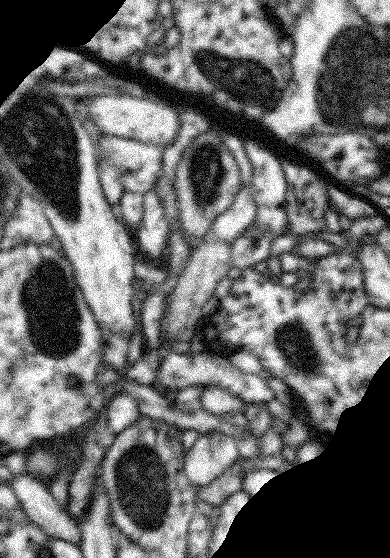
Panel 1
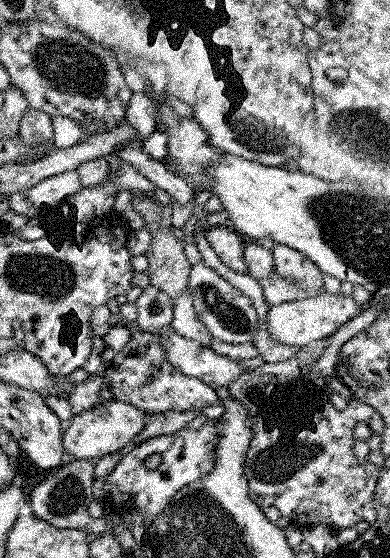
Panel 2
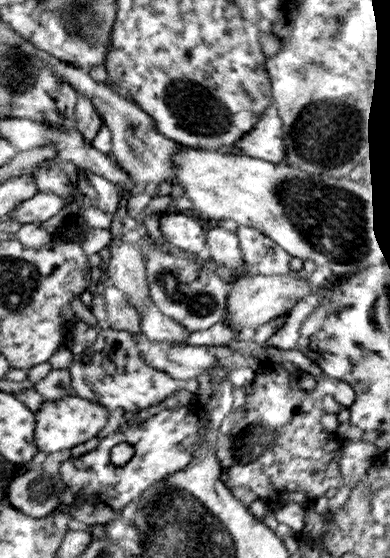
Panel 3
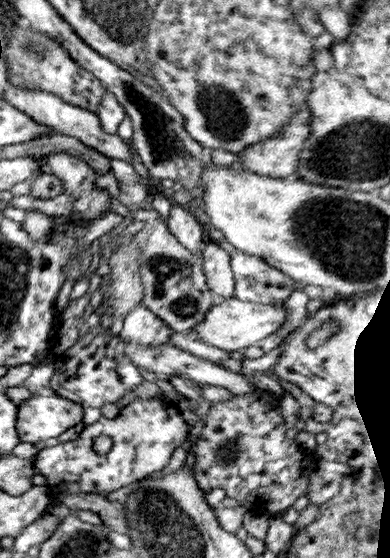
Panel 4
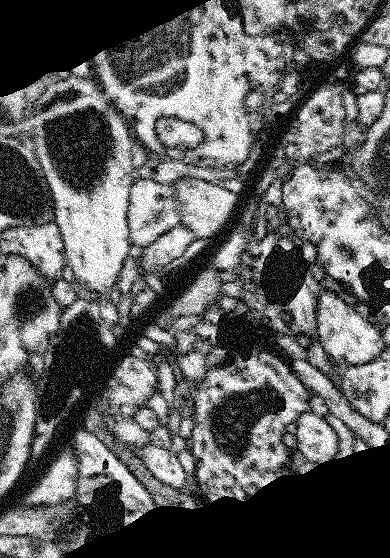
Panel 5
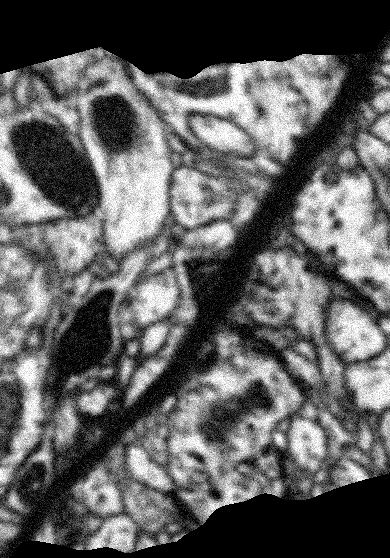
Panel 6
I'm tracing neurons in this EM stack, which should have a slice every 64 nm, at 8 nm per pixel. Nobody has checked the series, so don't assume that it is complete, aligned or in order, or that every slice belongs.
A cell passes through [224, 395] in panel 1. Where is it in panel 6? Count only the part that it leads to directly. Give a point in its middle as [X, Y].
[141, 467]

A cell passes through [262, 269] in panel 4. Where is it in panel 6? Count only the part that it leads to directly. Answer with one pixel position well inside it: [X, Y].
[199, 197]

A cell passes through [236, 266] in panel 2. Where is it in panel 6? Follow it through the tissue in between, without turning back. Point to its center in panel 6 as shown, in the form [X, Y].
[154, 300]

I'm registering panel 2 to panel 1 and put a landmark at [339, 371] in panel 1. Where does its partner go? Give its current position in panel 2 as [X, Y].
[2, 285]

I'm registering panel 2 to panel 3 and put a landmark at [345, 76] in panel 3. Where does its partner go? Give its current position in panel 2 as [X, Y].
[382, 88]

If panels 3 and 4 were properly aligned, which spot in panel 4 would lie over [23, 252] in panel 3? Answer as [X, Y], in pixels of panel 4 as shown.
[22, 234]

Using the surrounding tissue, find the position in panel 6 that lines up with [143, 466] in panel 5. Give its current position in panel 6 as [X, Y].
[116, 458]

